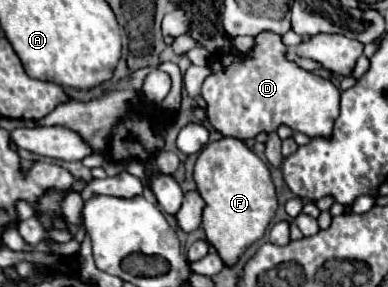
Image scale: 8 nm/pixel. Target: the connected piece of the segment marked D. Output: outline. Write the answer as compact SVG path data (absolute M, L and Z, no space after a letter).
M261 32L255 36L255 44L249 54L217 54L211 62L211 74L203 82L203 100L207 102L207 116L211 126L223 136L233 136L239 140L255 138L261 132L275 132L281 124L289 126L293 132L303 132L313 136L331 136L333 122L339 116L339 88L313 72L303 70L287 58L287 46L281 34Z

